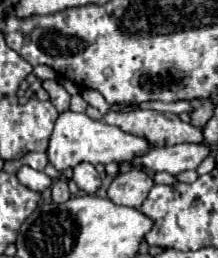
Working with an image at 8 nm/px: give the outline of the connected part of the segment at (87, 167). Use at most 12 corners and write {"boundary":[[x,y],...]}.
{"boundary":[[78,163],[72,169],[76,185],[94,195],[100,175],[92,163]]}

